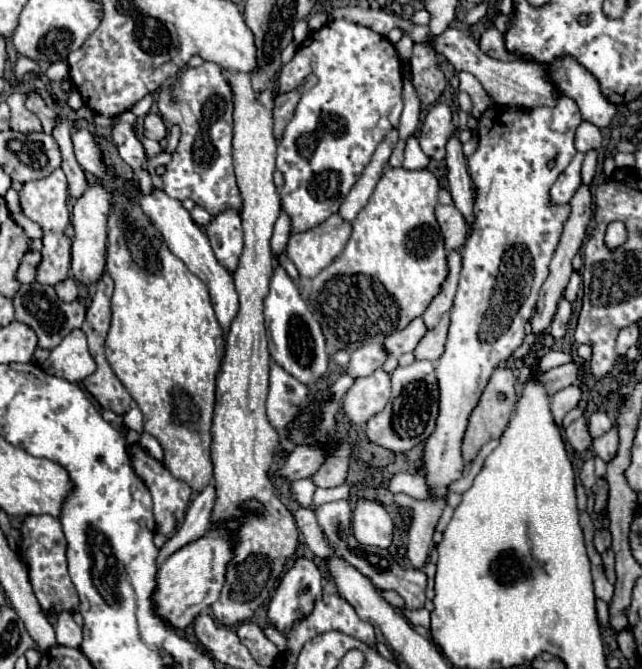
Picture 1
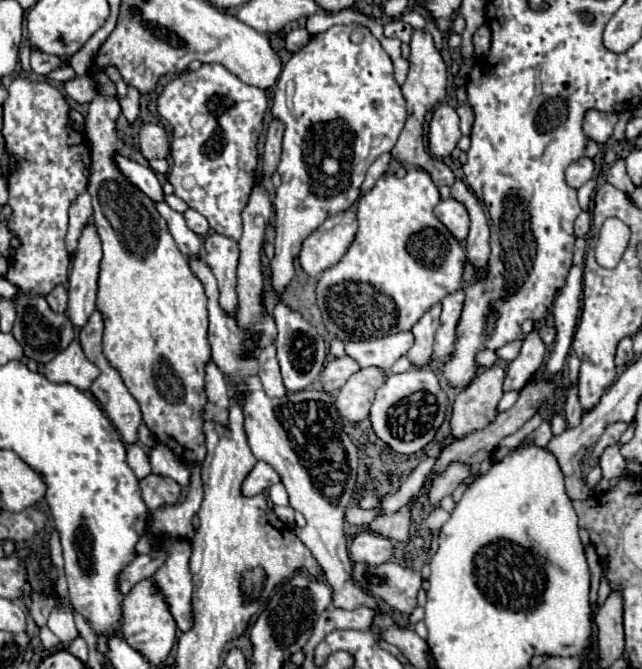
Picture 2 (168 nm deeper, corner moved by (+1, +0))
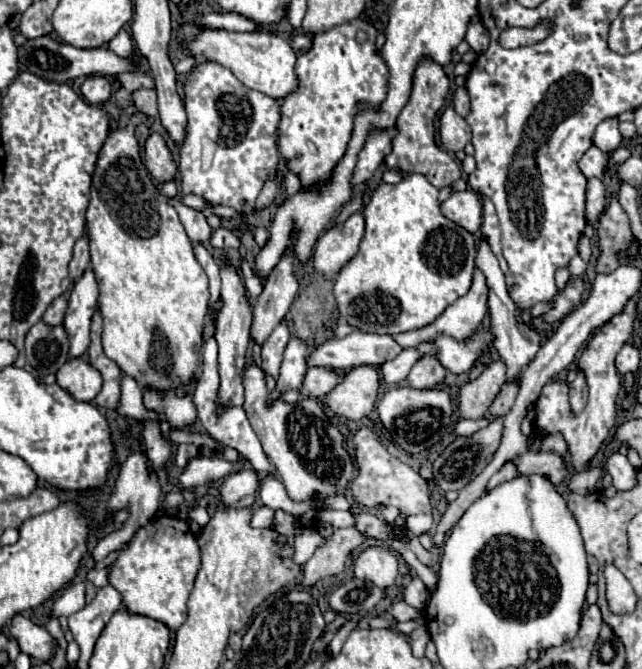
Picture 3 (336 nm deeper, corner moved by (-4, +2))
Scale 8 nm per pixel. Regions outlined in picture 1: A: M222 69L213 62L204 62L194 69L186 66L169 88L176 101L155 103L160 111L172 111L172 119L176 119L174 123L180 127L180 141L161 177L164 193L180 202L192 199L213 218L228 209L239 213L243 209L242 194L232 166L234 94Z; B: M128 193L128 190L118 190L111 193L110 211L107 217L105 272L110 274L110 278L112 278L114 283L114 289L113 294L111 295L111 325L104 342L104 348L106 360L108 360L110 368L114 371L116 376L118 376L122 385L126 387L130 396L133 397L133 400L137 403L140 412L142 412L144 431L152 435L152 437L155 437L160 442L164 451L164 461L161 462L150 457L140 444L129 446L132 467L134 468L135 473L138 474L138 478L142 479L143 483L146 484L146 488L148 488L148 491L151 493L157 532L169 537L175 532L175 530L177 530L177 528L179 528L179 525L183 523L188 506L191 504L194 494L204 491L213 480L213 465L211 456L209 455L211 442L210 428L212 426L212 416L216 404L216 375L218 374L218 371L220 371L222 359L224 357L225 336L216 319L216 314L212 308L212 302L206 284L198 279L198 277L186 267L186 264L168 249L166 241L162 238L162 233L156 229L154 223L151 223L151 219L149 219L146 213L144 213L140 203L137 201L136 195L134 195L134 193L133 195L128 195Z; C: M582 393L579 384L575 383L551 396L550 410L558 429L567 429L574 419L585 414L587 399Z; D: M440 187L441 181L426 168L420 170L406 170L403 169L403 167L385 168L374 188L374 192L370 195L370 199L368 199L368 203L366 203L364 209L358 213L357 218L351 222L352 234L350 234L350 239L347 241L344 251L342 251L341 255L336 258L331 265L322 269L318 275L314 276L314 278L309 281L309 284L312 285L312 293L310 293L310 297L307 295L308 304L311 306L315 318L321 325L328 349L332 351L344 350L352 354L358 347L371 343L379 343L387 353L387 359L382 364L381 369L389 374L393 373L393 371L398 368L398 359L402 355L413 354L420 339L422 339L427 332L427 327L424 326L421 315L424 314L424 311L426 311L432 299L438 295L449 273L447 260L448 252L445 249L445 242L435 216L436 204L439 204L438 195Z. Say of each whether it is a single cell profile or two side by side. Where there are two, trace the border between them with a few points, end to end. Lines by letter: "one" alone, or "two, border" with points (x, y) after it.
A: one
B: two, border (163, 461), (165, 466), (177, 478), (183, 480), (194, 493)
C: two, border (583, 399), (562, 418), (562, 428)
D: two, border (420, 317), (417, 316), (412, 319), (403, 328), (388, 335), (380, 343)

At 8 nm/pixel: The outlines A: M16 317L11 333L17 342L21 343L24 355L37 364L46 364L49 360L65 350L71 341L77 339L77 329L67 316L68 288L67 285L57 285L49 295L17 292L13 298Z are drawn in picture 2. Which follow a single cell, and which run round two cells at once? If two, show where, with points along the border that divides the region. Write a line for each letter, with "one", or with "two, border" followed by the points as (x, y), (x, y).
A: two, border (46, 295), (46, 302), (53, 310), (65, 312)

